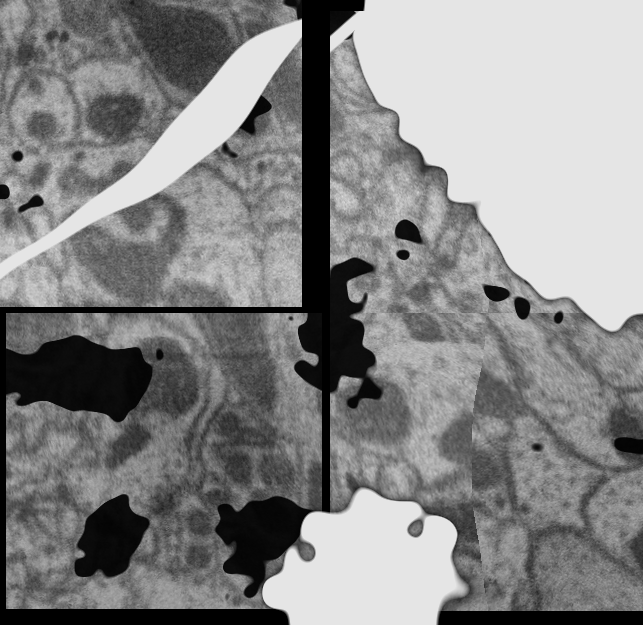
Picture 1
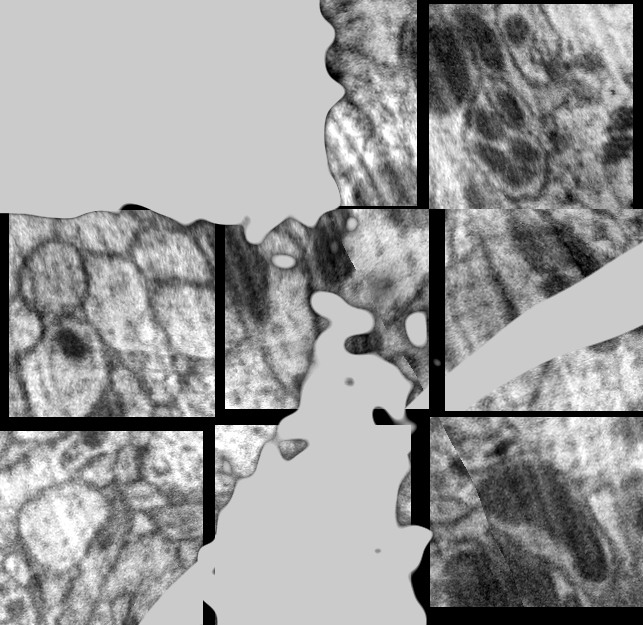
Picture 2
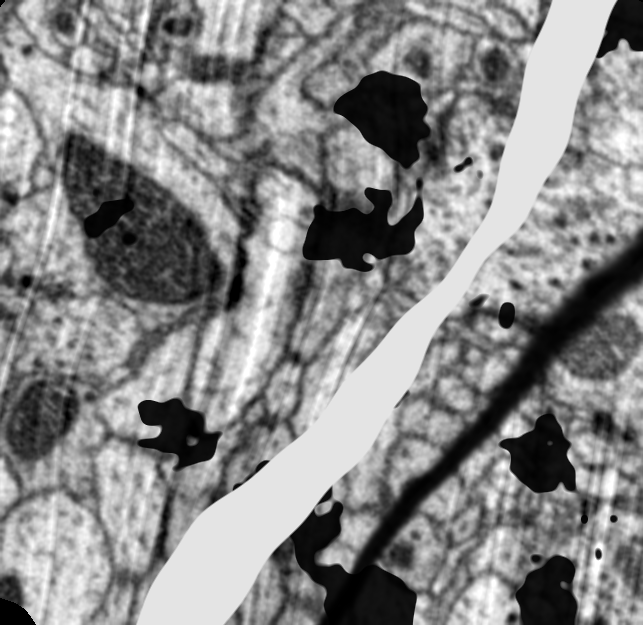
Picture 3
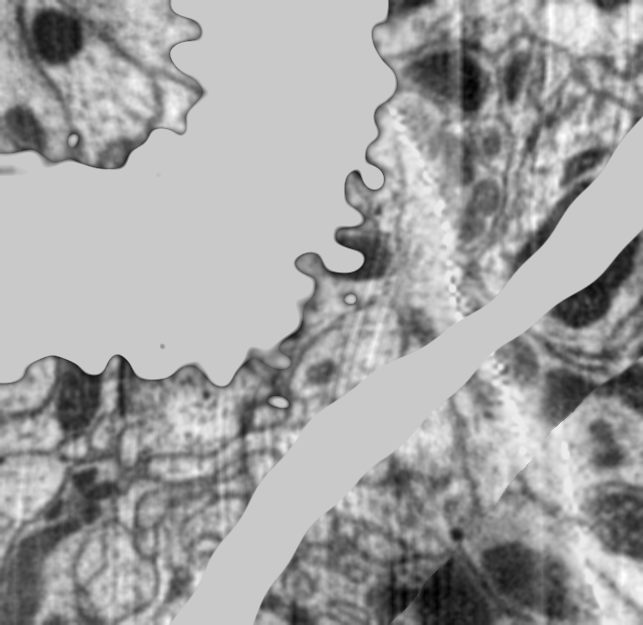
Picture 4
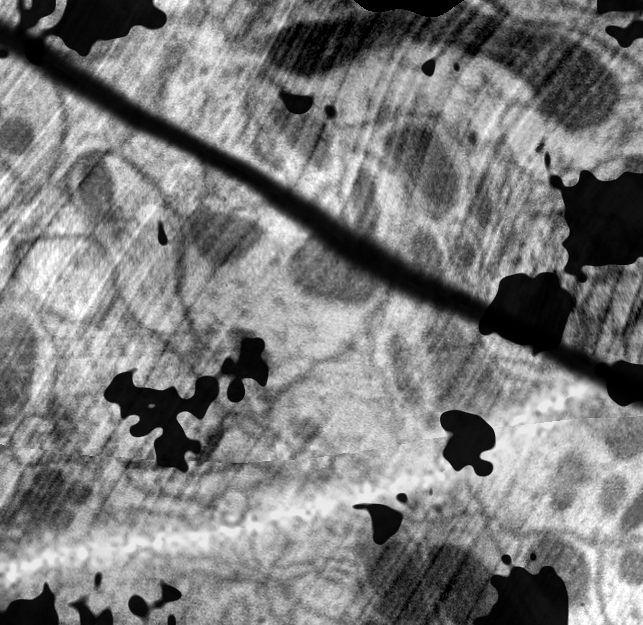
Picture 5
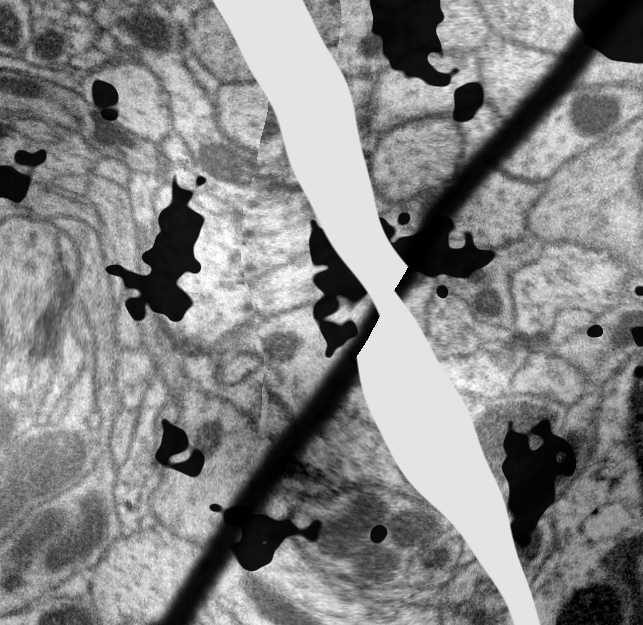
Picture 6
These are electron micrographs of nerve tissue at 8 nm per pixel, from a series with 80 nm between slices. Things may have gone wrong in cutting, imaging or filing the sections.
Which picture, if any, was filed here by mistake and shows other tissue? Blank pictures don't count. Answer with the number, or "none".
3

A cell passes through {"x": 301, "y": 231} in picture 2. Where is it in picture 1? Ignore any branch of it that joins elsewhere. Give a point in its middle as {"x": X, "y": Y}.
{"x": 552, "y": 487}

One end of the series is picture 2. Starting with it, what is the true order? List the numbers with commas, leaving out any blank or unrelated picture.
2, 6, 4, 5, 1

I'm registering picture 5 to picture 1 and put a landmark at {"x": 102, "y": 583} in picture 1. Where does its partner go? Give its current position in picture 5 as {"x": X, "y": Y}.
{"x": 577, "y": 163}

